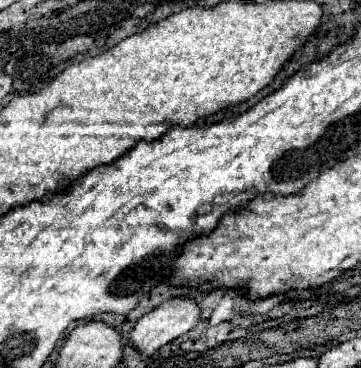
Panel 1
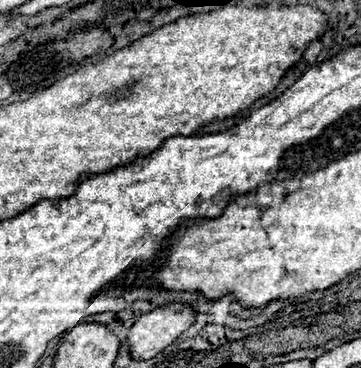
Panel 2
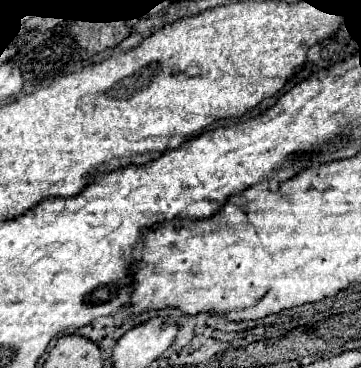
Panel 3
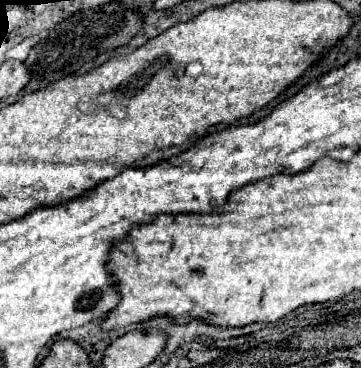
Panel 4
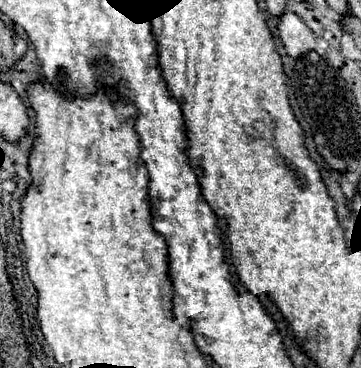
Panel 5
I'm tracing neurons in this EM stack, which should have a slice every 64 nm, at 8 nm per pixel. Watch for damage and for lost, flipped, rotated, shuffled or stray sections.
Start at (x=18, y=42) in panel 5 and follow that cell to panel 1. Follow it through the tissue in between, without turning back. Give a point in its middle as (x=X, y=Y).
(x=93, y=349)

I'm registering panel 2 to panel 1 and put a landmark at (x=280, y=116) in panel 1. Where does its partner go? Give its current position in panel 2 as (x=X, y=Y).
(x=286, y=110)

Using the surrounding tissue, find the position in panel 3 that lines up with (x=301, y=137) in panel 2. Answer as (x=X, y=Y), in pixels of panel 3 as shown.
(x=295, y=143)

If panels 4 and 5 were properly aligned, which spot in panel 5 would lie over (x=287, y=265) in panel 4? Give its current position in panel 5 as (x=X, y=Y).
(x=83, y=286)

